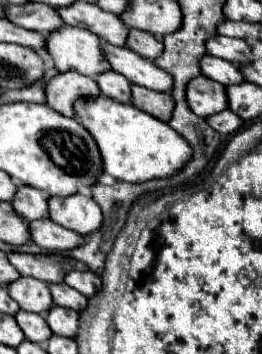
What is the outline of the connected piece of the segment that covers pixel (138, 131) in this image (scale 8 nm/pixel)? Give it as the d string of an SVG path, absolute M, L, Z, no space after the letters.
M98 96L88 100L78 100L74 104L76 120L94 136L102 160L104 160L104 172L112 174L116 180L140 184L148 180L168 178L178 174L186 164L188 158L192 158L192 148L176 130L170 128L170 124L138 110L130 104L120 104L112 98Z

